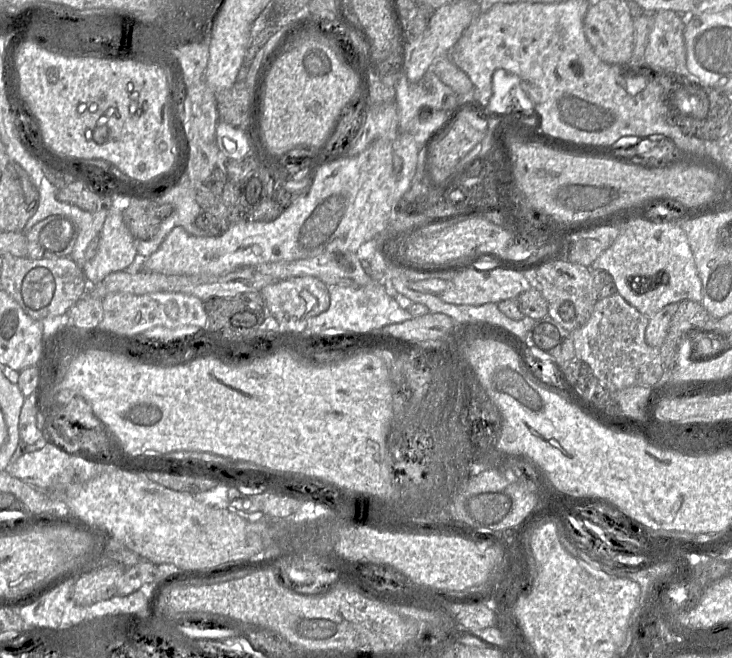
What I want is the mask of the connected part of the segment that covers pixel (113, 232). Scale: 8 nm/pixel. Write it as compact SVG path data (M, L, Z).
M111 205L96 255L82 267L88 283L98 284L110 273L128 269L136 256L136 239L125 225L122 211Z

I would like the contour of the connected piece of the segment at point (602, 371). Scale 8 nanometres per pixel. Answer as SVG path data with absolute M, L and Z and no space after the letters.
M618 293L600 298L588 322L572 331L575 357L587 364L600 384L610 393L631 386L658 386L663 376L659 348L649 346L645 331L649 318Z

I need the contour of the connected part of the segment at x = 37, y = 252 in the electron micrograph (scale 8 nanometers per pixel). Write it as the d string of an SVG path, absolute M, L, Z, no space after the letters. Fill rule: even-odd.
M51 215L25 235L30 259L70 257L78 238L78 226L69 216Z

